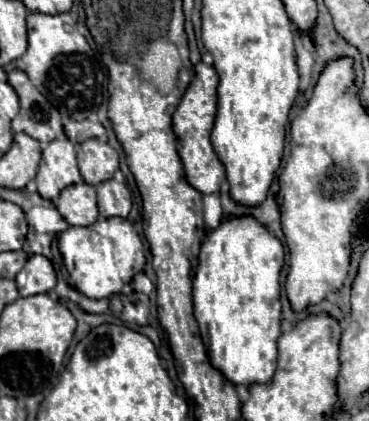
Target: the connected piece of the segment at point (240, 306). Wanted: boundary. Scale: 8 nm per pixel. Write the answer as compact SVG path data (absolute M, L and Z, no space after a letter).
M254 215L228 217L216 229L210 229L200 245L198 267L194 275L194 317L206 345L210 363L234 385L268 383L276 371L276 341L282 333L280 319L280 269L284 265L284 245Z

